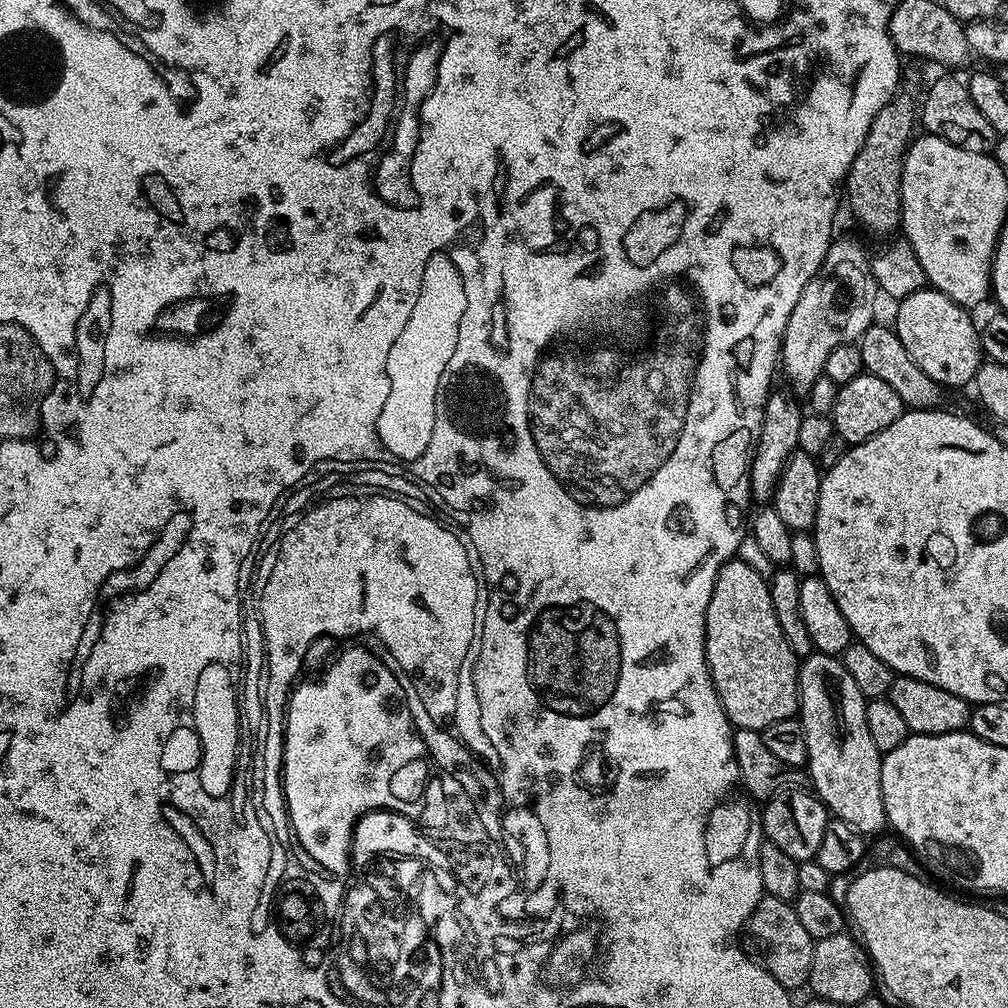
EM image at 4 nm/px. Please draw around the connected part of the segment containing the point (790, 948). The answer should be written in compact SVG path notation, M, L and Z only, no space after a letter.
M767 894L761 896L758 906L750 914L746 925L746 936L752 939L752 944L756 947L755 955L759 963L783 988L795 990L795 988L805 987L810 978L810 962L814 962L814 946L816 941L810 938L810 933L802 926L802 921L798 919L795 907L787 900L779 900Z

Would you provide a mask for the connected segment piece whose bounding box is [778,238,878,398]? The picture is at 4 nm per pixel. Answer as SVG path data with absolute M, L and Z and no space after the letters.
M833 239L818 274L814 274L802 290L802 298L798 298L798 306L794 306L786 322L784 339L780 341L778 364L782 376L784 372L788 379L787 387L797 397L807 397L814 382L824 375L826 358L830 358L834 346L857 343L860 335L877 319L876 296L878 289L869 253L864 253L863 246L856 240Z

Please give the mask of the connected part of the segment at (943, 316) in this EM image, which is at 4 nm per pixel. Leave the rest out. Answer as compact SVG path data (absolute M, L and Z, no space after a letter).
M926 286L895 305L894 327L906 354L918 362L934 382L945 389L971 385L982 363L981 333L978 324L971 320L969 309L954 303L937 288Z

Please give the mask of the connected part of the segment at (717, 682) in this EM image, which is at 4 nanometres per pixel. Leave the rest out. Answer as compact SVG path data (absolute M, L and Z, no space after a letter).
M733 558L729 560L728 563L723 564L720 567L720 572L716 576L714 590L710 594L710 606L706 606L704 657L706 658L708 669L712 675L714 690L726 710L728 721L736 728L745 728L746 730L754 730L755 732L761 733L766 726L770 726L774 722L791 720L797 715L800 706L800 660L794 654L794 650L790 650L790 642L786 642L786 634L782 634L782 626L778 626L778 618L774 618L774 602L770 598L768 581L762 578L762 574L757 574L751 566L746 566L746 562L742 562L738 558Z

